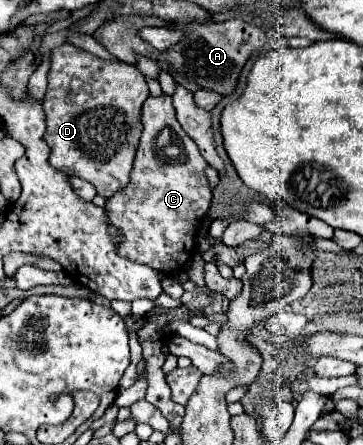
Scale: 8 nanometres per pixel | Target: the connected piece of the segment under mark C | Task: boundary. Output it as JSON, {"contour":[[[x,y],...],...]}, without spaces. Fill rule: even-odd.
{"contour":[[[149,97],[143,105],[143,135],[131,181],[105,203],[107,223],[119,231],[117,255],[163,273],[175,265],[185,267],[197,249],[197,229],[211,205],[205,167],[197,145],[175,117],[171,97]]]}

